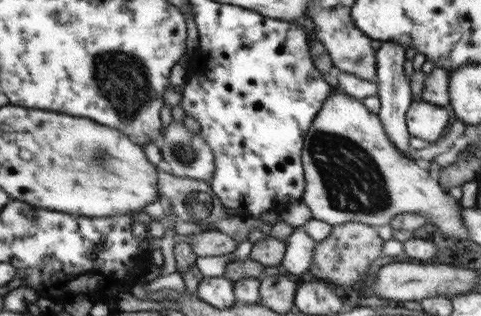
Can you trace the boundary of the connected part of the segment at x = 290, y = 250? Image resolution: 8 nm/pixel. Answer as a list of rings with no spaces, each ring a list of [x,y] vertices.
[[[302,227],[294,228],[287,238],[286,252],[281,262],[289,276],[299,279],[309,270],[317,243]]]

